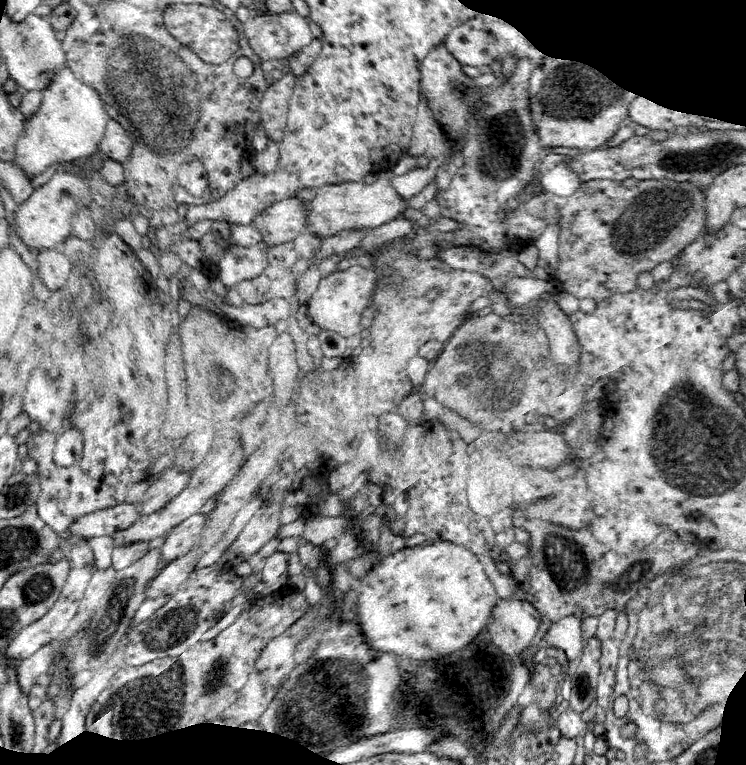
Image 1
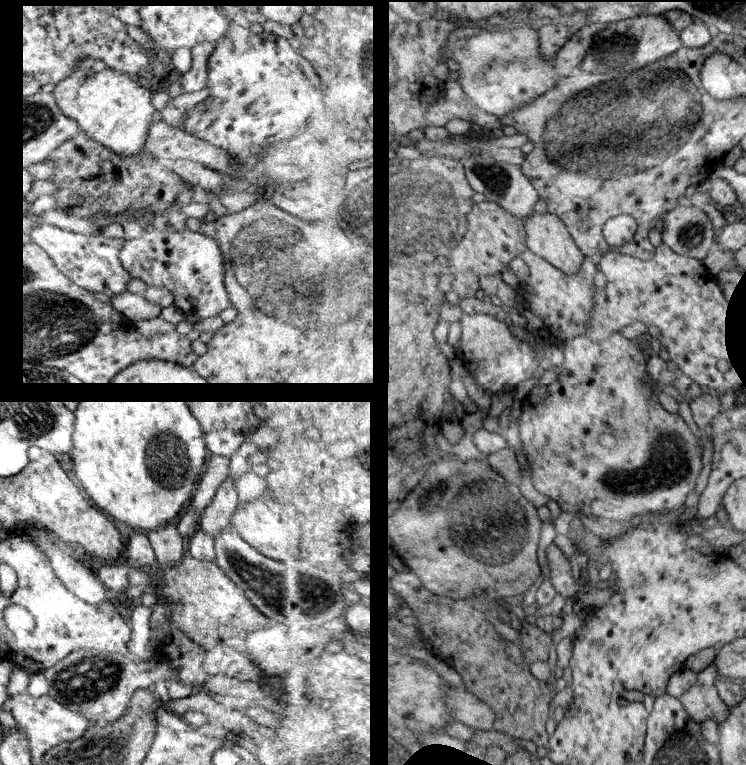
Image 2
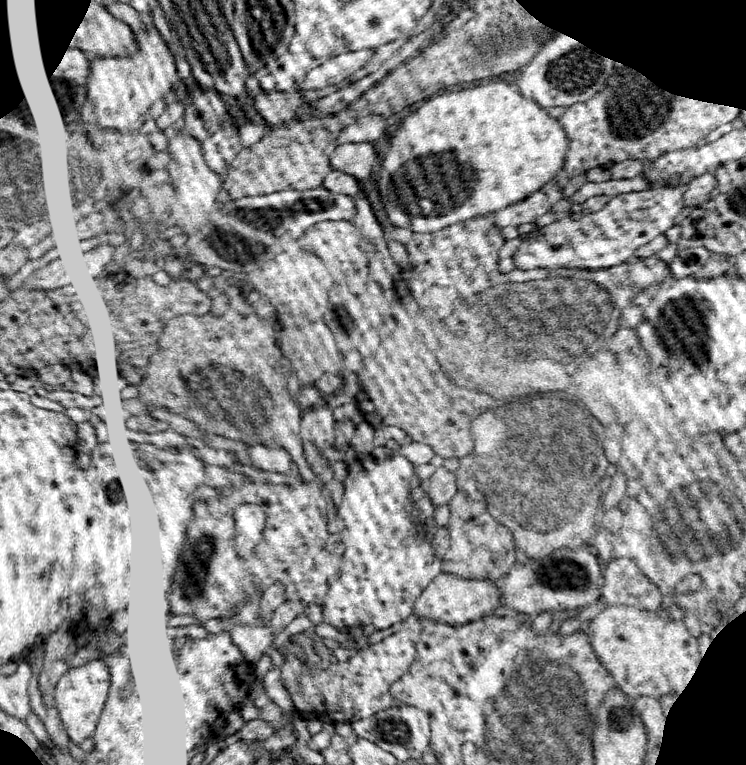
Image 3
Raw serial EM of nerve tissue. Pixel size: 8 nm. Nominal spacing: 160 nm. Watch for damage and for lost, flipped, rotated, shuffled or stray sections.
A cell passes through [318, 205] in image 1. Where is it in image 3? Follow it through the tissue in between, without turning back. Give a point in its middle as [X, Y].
[445, 600]

